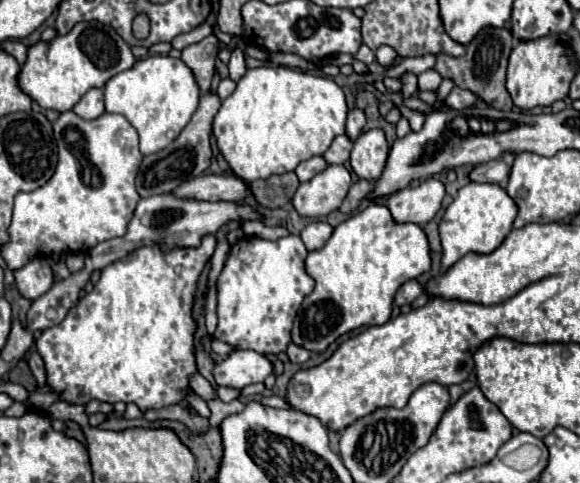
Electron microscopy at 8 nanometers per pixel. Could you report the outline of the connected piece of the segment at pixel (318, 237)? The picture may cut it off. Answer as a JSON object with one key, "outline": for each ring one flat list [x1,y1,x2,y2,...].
{"outline":[[313,221,301,231,301,239,303,239,307,251,315,251,315,249,321,249,327,243,331,233,333,233,333,227,329,223]]}

